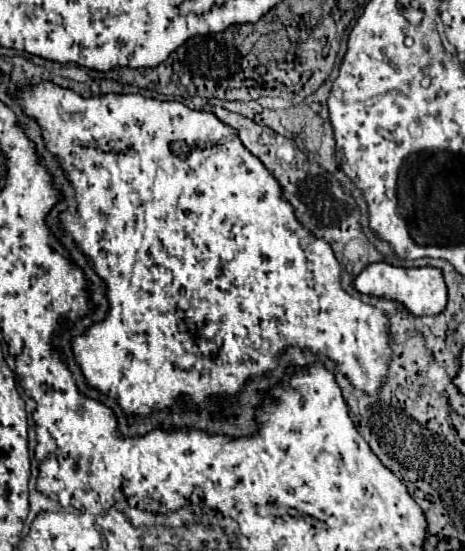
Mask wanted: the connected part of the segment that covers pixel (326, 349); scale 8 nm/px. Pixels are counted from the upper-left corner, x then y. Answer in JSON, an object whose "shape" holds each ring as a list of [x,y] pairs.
{"shape":[[[40,83],[40,85],[36,85],[36,87],[28,87],[28,89],[20,91],[18,103],[22,105],[22,109],[24,109],[28,115],[34,115],[34,117],[38,119],[38,123],[40,123],[40,127],[42,127],[42,135],[44,135],[44,139],[48,141],[48,149],[50,149],[54,155],[58,155],[58,159],[60,159],[64,171],[68,173],[68,177],[70,177],[70,181],[72,181],[72,185],[74,185],[76,199],[78,199],[78,211],[76,211],[76,213],[62,213],[62,215],[60,215],[62,227],[72,235],[72,239],[78,243],[78,247],[92,259],[94,271],[104,279],[104,283],[106,283],[106,287],[108,287],[108,301],[110,301],[108,319],[106,319],[104,323],[92,325],[82,337],[72,339],[72,351],[74,351],[76,363],[82,367],[82,373],[84,373],[84,377],[86,377],[86,381],[88,381],[90,387],[96,387],[98,391],[102,391],[102,393],[106,393],[106,395],[114,395],[126,415],[144,415],[144,413],[150,413],[150,411],[154,411],[154,409],[172,407],[172,405],[178,405],[176,399],[186,397],[186,395],[188,395],[186,397],[188,407],[191,407],[190,397],[194,399],[196,405],[198,405],[198,403],[200,403],[200,405],[208,405],[208,403],[210,403],[208,397],[228,397],[228,395],[234,395],[234,393],[238,393],[238,391],[242,389],[242,385],[246,383],[248,377],[256,377],[256,375],[262,375],[262,373],[266,373],[268,369],[272,369],[272,367],[276,365],[276,359],[278,359],[278,355],[282,353],[282,349],[286,349],[286,347],[302,347],[302,349],[310,349],[310,351],[316,353],[316,355],[326,355],[326,357],[330,357],[332,361],[336,361],[336,363],[340,365],[340,371],[350,379],[350,383],[352,383],[354,387],[364,389],[364,391],[368,391],[368,393],[376,393],[376,391],[378,391],[378,387],[380,387],[380,383],[382,383],[382,379],[384,379],[384,375],[386,375],[388,361],[390,361],[390,345],[388,345],[388,337],[386,337],[388,319],[384,317],[382,311],[378,311],[378,309],[374,309],[374,307],[362,303],[360,299],[348,295],[346,291],[342,291],[342,287],[340,287],[340,263],[336,261],[336,257],[334,257],[330,245],[328,245],[326,241],[316,239],[314,235],[310,235],[310,233],[294,219],[292,205],[280,199],[280,187],[278,187],[276,179],[274,179],[274,177],[270,175],[270,171],[260,163],[258,157],[254,157],[248,149],[244,149],[244,145],[240,143],[240,139],[238,139],[238,135],[236,135],[236,131],[234,131],[232,127],[220,123],[218,117],[212,115],[212,113],[188,109],[186,105],[182,105],[182,103],[178,103],[178,101],[156,101],[156,99],[146,99],[146,97],[142,97],[142,95],[116,95],[116,93],[84,99],[84,97],[76,95],[74,91],[62,89],[62,87],[54,85],[54,83]]]}

